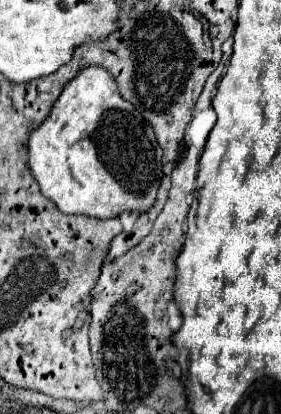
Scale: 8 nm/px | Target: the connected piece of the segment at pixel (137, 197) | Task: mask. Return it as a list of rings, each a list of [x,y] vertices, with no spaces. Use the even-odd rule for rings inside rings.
[[[99,66],[83,68],[69,80],[53,104],[49,116],[35,128],[27,140],[27,166],[41,188],[41,194],[55,202],[65,214],[85,214],[95,218],[113,218],[123,210],[145,212],[153,206],[161,182],[161,148],[153,136],[151,124],[125,102],[113,76]]]

